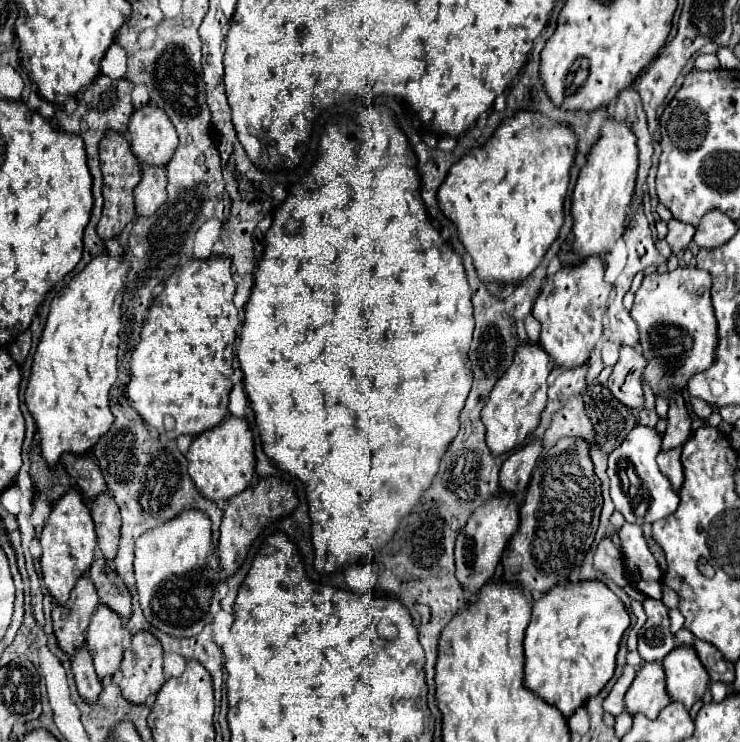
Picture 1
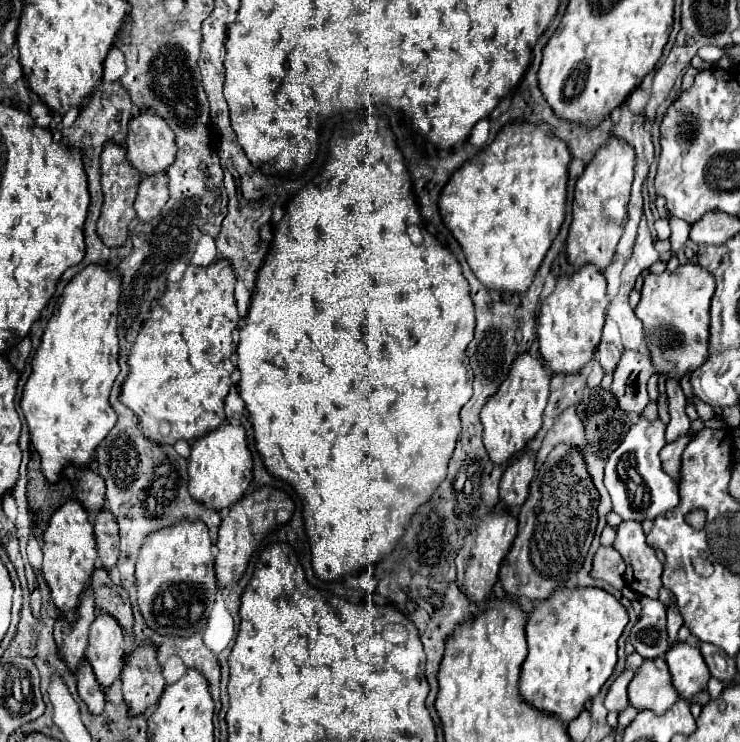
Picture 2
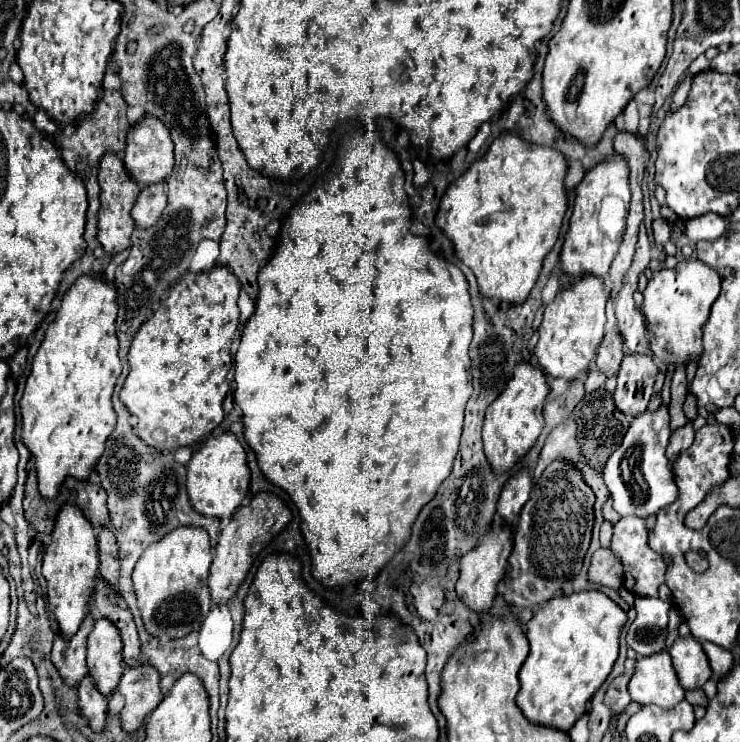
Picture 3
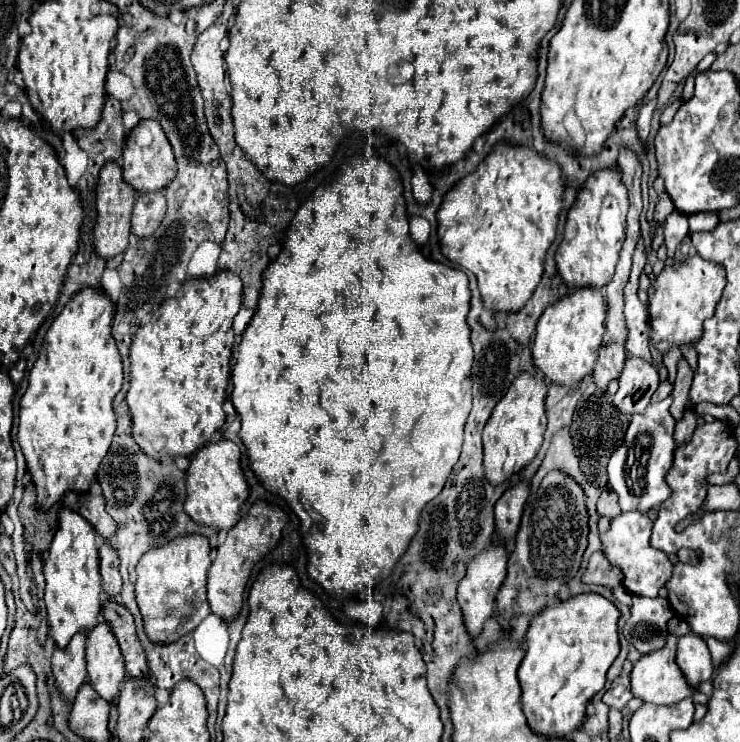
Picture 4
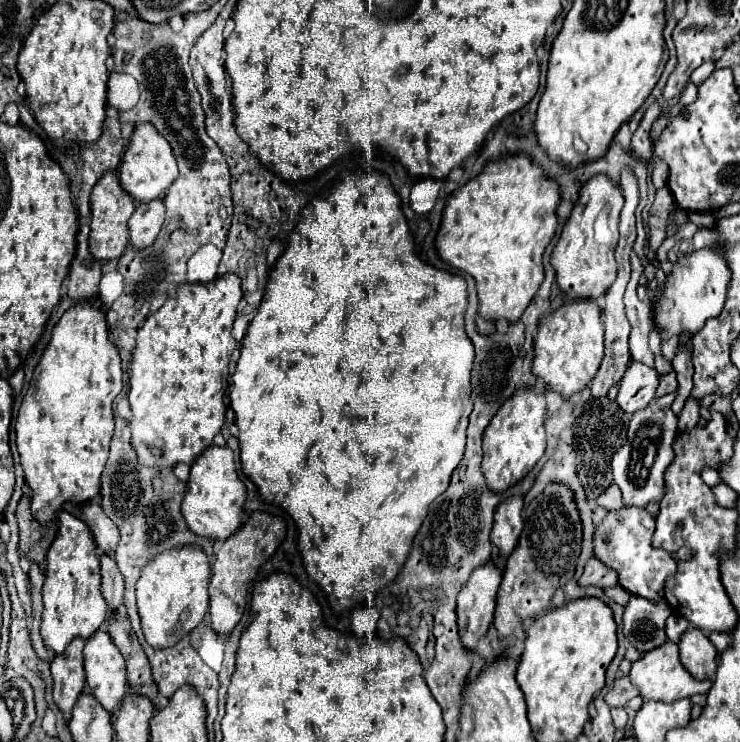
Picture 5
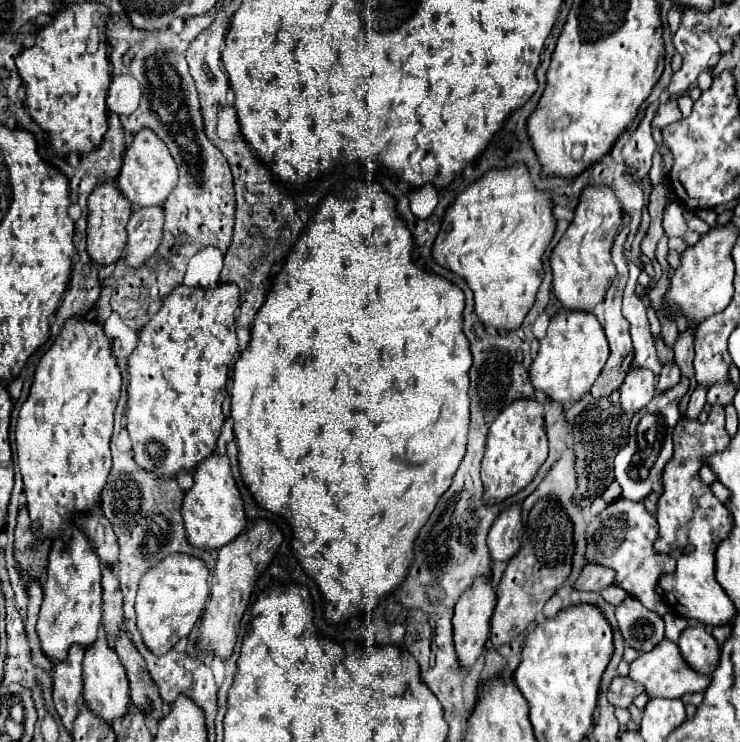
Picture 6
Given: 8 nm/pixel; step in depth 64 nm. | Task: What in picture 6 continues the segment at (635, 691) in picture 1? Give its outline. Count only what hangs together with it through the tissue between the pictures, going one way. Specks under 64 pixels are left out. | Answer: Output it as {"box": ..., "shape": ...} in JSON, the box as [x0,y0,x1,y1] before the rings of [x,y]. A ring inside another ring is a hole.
{"box":[630,638,710,698],"shape":[[[666,638],[662,640],[662,644],[658,644],[658,648],[654,648],[654,652],[640,654],[630,664],[630,678],[642,684],[644,692],[650,698],[682,698],[688,692],[706,692],[706,688],[710,686],[710,678],[694,672],[688,664],[684,664],[678,646]]]}

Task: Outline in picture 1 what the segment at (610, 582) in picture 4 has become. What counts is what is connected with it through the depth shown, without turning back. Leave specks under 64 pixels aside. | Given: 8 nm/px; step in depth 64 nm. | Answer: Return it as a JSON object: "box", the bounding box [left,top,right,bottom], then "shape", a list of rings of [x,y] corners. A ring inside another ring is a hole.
{"box":[594,536,628,586],"shape":[[[604,536],[600,540],[600,544],[596,548],[596,554],[594,554],[594,566],[598,570],[606,572],[618,586],[626,586],[628,584],[622,560],[620,560],[620,552],[616,550],[616,546],[614,546],[610,536]]]}

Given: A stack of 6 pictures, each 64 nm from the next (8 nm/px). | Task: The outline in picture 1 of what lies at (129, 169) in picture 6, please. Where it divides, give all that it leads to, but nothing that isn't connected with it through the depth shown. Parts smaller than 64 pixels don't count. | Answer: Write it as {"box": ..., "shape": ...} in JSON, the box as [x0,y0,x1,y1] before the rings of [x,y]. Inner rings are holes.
{"box":[128,104,178,164],"shape":[[[156,104],[134,110],[128,124],[128,136],[140,164],[168,164],[178,144],[170,118],[166,118],[166,112]]]}

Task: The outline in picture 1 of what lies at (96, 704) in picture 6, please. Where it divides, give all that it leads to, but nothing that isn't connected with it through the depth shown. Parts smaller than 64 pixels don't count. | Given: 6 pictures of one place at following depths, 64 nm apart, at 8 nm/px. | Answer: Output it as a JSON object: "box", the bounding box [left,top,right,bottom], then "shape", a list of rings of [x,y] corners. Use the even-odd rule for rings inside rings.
{"box":[86,604,124,678],"shape":[[[100,604],[86,632],[86,646],[94,660],[98,678],[114,676],[120,668],[124,632],[122,618],[112,608],[106,608],[106,604]]]}

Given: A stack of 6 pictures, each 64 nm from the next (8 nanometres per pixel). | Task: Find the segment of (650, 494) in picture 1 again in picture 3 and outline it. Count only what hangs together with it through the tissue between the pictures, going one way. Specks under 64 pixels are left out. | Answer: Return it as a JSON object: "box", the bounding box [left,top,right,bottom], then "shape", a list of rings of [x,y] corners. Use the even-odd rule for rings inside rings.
{"box":[604,406,678,518],"shape":[[[660,406],[654,414],[640,414],[630,424],[620,448],[612,452],[610,460],[606,462],[604,482],[610,490],[610,496],[614,498],[614,510],[620,516],[648,518],[678,498],[678,486],[664,456],[670,438],[668,422],[668,410],[664,406]]]}

